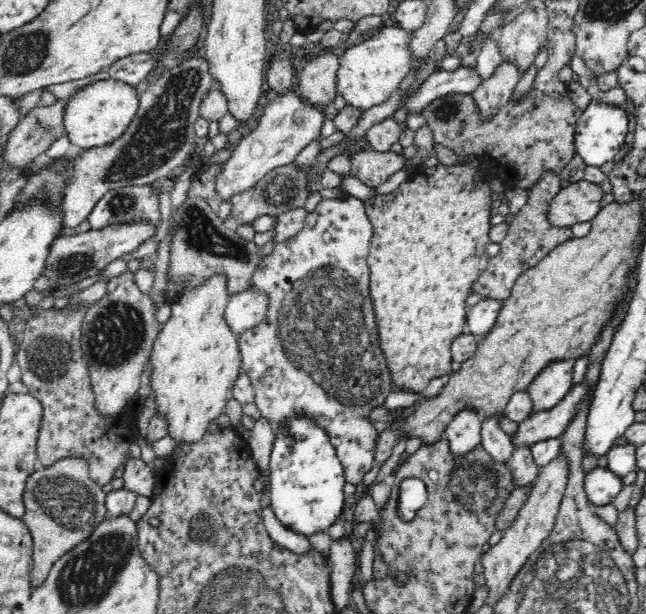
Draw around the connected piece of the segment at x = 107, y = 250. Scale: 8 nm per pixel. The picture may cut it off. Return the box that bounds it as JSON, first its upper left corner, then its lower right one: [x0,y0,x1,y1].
[42,219,154,291]

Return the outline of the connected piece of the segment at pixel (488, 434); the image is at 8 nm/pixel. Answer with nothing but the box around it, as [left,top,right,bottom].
[480,412,514,463]

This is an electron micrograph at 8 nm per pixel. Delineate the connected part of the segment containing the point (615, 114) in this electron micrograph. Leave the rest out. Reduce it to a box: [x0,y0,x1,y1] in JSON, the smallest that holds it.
[574,100,630,167]

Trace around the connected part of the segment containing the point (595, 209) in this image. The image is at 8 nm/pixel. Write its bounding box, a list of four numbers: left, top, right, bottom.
[548,179,605,228]

